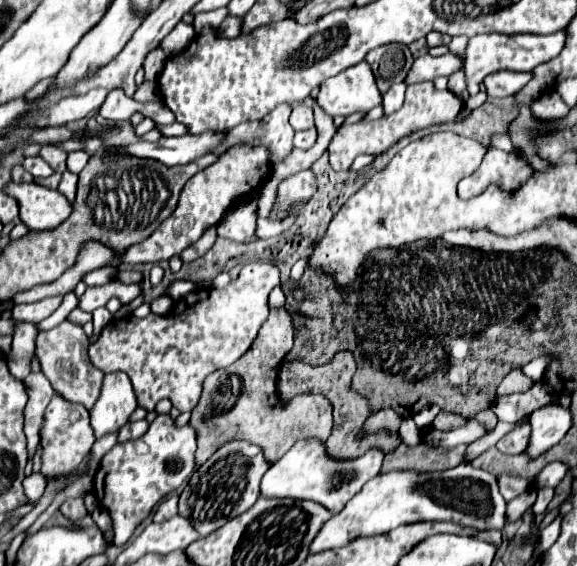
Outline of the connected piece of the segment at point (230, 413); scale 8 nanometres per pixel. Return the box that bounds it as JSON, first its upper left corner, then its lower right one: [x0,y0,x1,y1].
[189,309,333,467]

